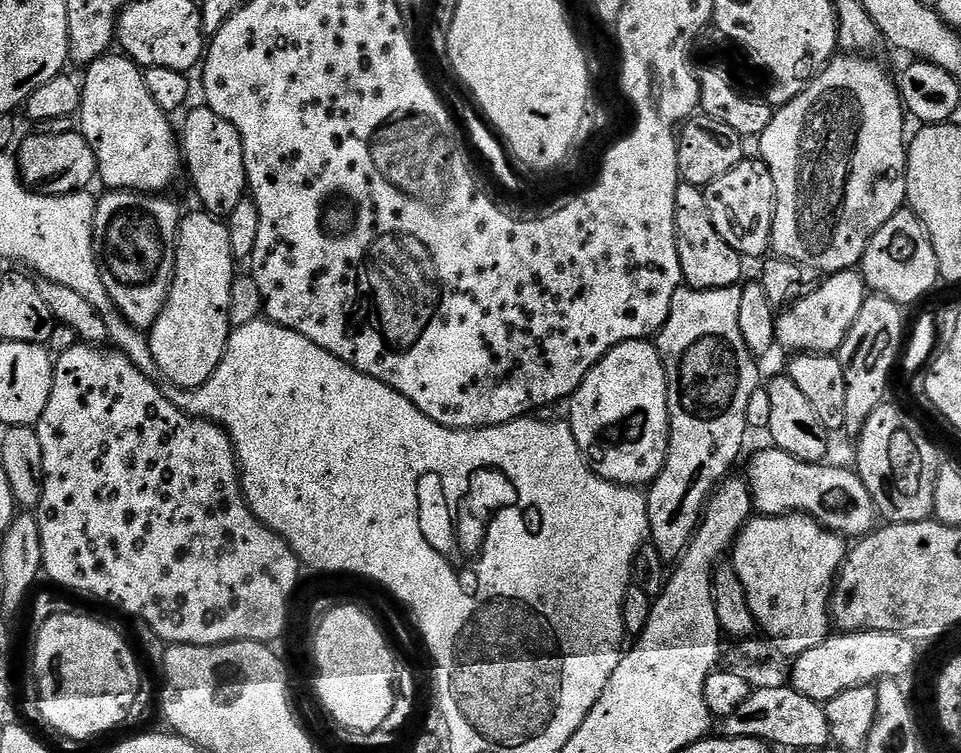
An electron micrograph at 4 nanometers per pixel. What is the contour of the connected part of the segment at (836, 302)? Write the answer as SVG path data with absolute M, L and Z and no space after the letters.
M859 271L833 272L825 275L816 289L805 291L801 300L795 300L776 317L776 342L782 349L789 348L792 354L836 354L839 353L858 310L862 310L866 299L864 277Z

